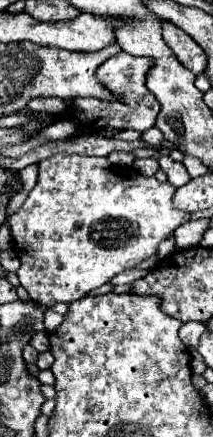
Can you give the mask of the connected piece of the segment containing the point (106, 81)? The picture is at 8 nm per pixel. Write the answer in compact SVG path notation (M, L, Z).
M118 52L118 56L114 54L96 70L98 82L102 82L112 92L114 98L112 100L70 100L66 116L74 120L80 130L86 128L86 132L98 132L102 128L116 128L116 130L132 128L132 130L144 132L152 128L160 112L158 100L146 88L146 74L152 64L154 64L152 58L132 56L124 52Z

